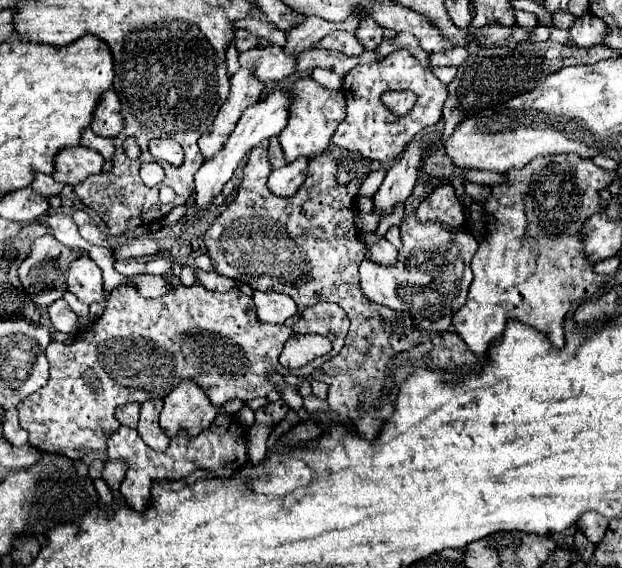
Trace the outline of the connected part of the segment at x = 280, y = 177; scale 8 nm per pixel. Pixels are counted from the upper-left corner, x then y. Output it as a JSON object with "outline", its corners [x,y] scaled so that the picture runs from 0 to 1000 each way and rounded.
{"outline":[[[481,278],[449,299],[439,299],[429,324],[442,345],[471,345],[487,327],[490,310],[494,310],[494,278]]]}

